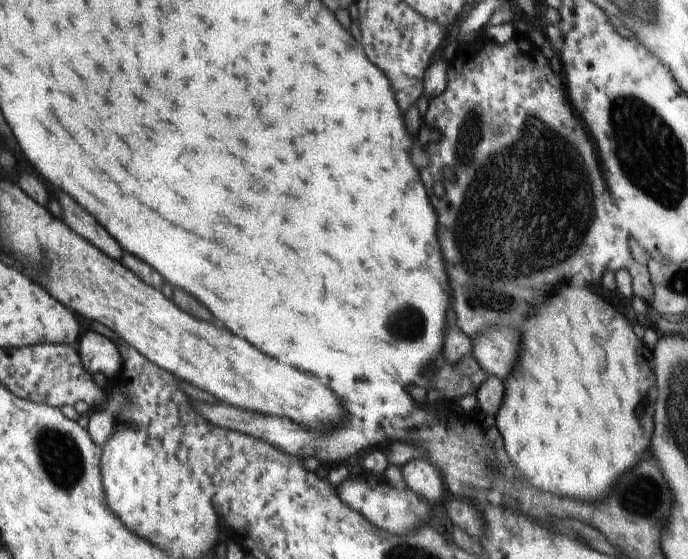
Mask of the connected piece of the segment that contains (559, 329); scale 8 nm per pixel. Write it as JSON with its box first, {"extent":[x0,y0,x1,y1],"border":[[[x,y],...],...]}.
{"extent":[496,282,658,502],"border":[[[570,282],[570,286],[562,288],[558,296],[552,296],[546,304],[542,304],[534,316],[528,318],[526,328],[524,328],[524,348],[520,352],[518,364],[514,368],[514,372],[508,376],[506,380],[506,398],[498,410],[496,416],[496,424],[504,436],[504,448],[514,464],[516,476],[522,478],[524,482],[532,484],[538,490],[550,492],[554,496],[566,496],[566,498],[580,498],[582,502],[598,502],[604,496],[608,496],[608,490],[612,484],[616,484],[616,480],[620,476],[624,476],[628,470],[632,470],[644,456],[644,452],[650,446],[652,440],[652,432],[654,432],[654,404],[656,404],[656,396],[658,396],[658,388],[656,388],[656,376],[654,376],[654,368],[650,364],[652,356],[644,356],[650,354],[646,350],[646,346],[642,342],[638,342],[638,338],[634,336],[630,324],[626,322],[624,316],[620,316],[620,312],[616,312],[612,306],[608,306],[604,300],[596,300],[598,296],[590,290],[586,290],[584,286],[580,288],[576,282]]]}

